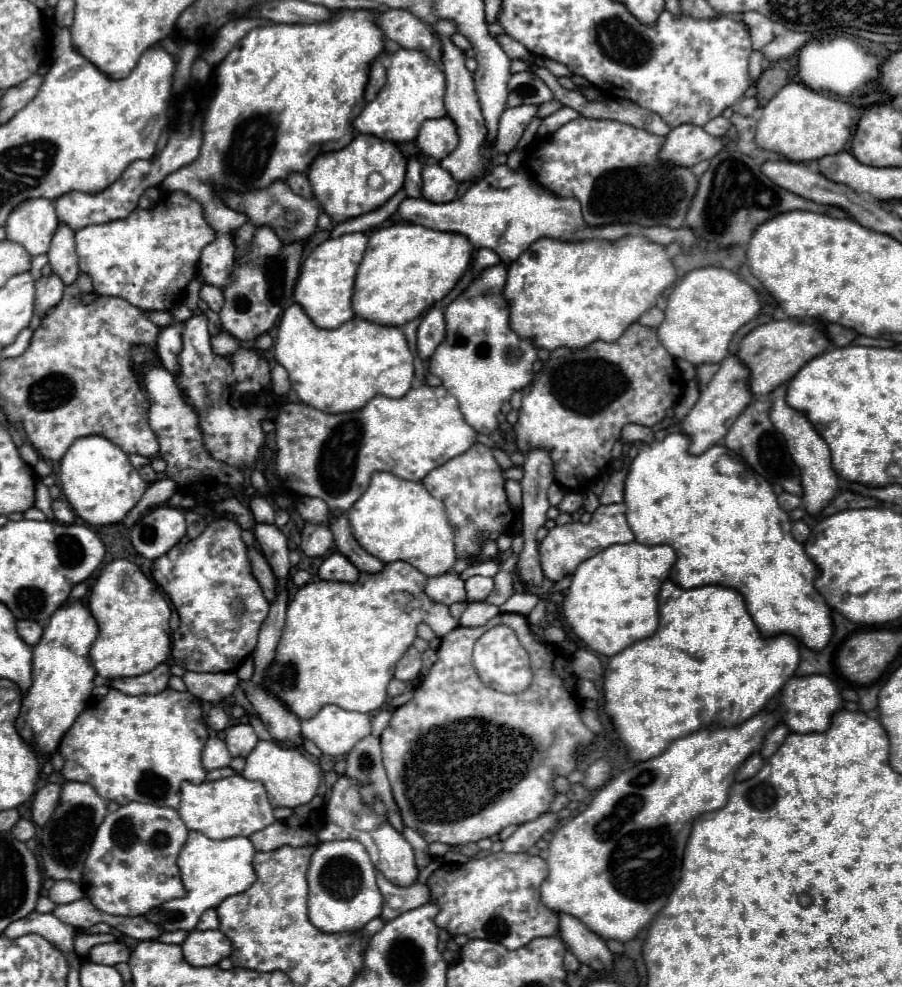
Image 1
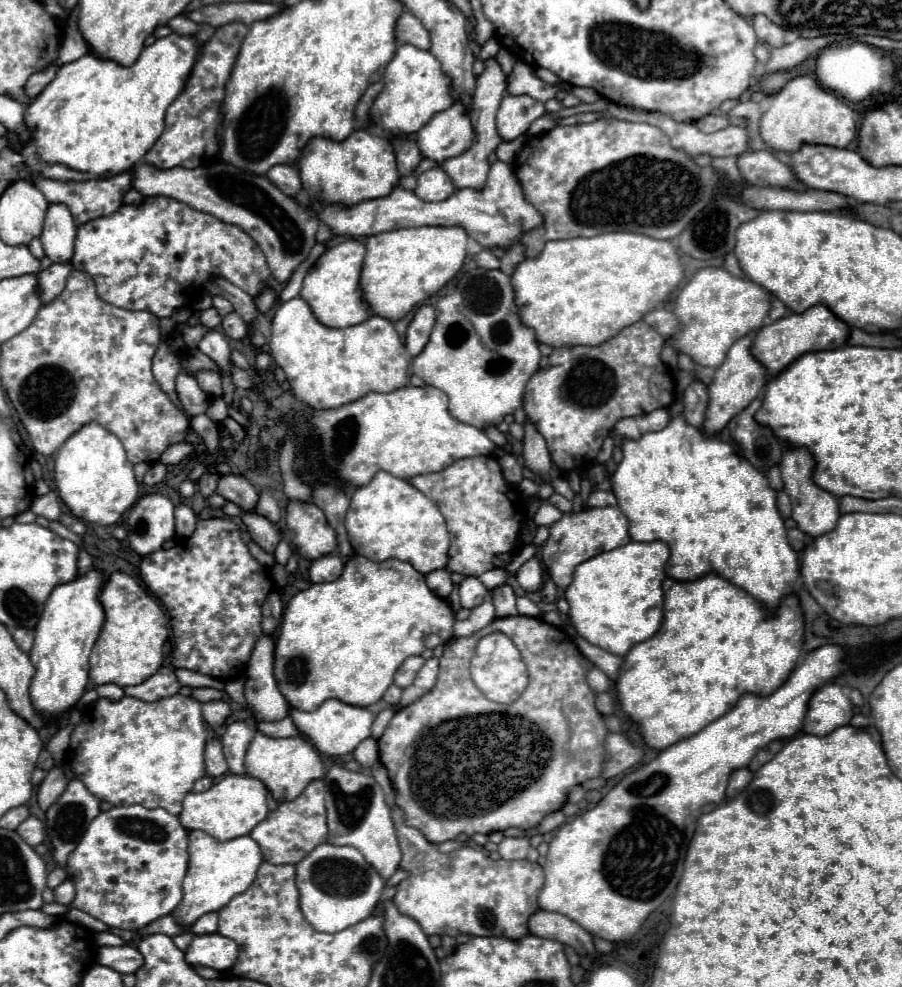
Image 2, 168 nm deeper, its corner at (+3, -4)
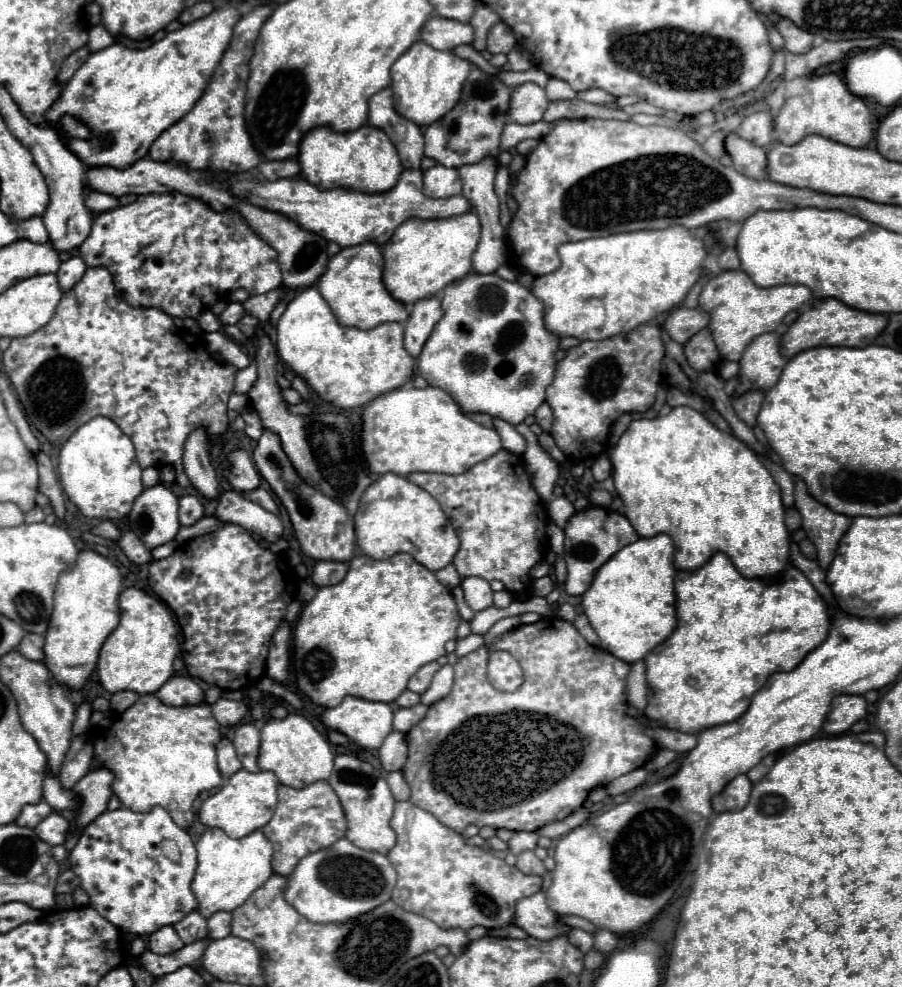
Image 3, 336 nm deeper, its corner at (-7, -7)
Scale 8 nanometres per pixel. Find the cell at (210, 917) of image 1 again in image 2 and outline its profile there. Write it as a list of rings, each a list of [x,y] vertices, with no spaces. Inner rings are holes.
[[[206,913],[206,915],[202,915],[202,917],[192,925],[192,933],[194,933],[194,935],[216,933],[216,929],[218,929],[218,913]]]

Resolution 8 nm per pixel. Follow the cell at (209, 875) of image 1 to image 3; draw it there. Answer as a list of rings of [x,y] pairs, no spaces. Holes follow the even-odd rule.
[[[208,828],[196,842],[198,868],[192,880],[192,892],[198,900],[198,912],[210,918],[214,912],[232,912],[242,906],[254,890],[272,876],[272,844],[258,830],[240,840],[226,836],[218,828]]]

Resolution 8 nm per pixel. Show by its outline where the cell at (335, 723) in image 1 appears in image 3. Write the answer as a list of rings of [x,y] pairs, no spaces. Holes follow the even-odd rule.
[[[346,696],[336,708],[326,708],[320,722],[328,730],[338,728],[358,748],[378,750],[392,732],[392,710],[384,702]]]

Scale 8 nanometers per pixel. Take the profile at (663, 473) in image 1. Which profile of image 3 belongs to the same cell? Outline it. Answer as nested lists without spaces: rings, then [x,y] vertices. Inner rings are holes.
[[[676,406],[676,408],[670,410],[668,416],[658,416],[658,418],[652,418],[652,420],[634,420],[630,424],[630,428],[618,440],[616,448],[612,448],[612,466],[614,466],[614,486],[616,486],[616,492],[626,506],[626,518],[630,520],[630,524],[636,528],[636,532],[642,538],[668,534],[674,540],[674,546],[676,546],[674,566],[678,570],[694,572],[694,570],[702,568],[702,564],[706,564],[706,560],[710,560],[710,556],[714,556],[714,552],[726,552],[726,556],[730,556],[730,560],[738,568],[738,572],[742,572],[742,576],[746,576],[750,580],[754,576],[778,580],[782,576],[782,572],[790,566],[790,532],[784,524],[784,512],[786,510],[784,510],[784,504],[782,504],[780,486],[774,482],[770,472],[764,468],[764,464],[758,460],[758,456],[744,442],[740,442],[736,436],[730,436],[730,434],[718,430],[698,410],[694,410],[690,406]]]

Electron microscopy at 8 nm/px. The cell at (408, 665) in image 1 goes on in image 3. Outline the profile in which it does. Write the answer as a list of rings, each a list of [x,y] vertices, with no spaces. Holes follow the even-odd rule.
[[[438,662],[424,664],[424,666],[410,678],[410,682],[408,682],[408,690],[422,694],[422,692],[428,688],[428,684],[430,684],[430,680],[432,680],[432,676],[434,676],[434,672],[436,672],[438,668],[440,668]]]

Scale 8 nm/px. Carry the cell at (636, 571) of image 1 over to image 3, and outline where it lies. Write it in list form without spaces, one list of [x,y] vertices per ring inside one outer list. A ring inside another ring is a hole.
[[[666,534],[640,538],[602,564],[582,594],[582,608],[600,638],[600,648],[632,664],[662,644],[676,628],[674,576],[674,542]]]

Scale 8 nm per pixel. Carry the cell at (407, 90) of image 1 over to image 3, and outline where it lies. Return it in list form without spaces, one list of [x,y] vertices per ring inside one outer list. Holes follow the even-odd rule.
[[[422,40],[414,42],[390,70],[396,112],[418,126],[430,126],[438,122],[446,112],[450,112],[450,108],[454,108],[454,104],[458,104],[468,72],[470,62],[454,56],[450,50],[442,52],[430,48]]]

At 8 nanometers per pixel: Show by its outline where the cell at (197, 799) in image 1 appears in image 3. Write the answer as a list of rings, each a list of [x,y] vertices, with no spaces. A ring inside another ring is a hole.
[[[236,772],[226,786],[222,786],[220,792],[212,794],[198,810],[198,820],[208,828],[220,828],[230,838],[244,838],[262,826],[266,826],[274,814],[274,806],[278,802],[276,796],[278,780],[272,772]]]

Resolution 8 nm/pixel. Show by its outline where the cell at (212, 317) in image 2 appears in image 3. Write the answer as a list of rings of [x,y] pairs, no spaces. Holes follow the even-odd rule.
[[[232,302],[232,304],[228,304],[228,308],[220,314],[220,322],[222,322],[222,324],[236,324],[244,314],[246,314],[246,312],[242,312],[242,304]]]

